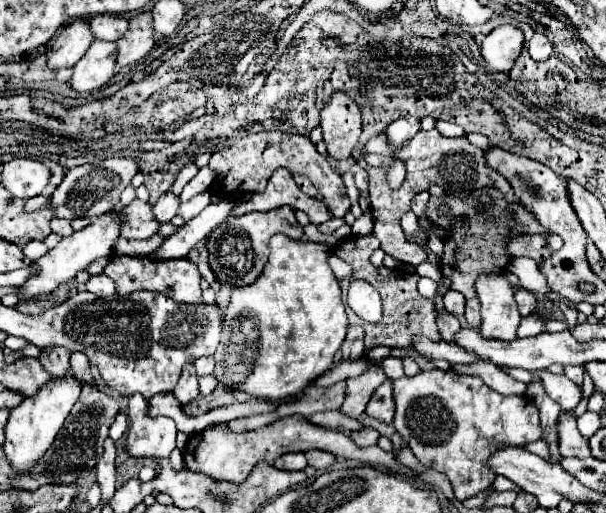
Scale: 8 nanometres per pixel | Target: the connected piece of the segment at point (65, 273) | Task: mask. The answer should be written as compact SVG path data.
M110 211L104 213L96 219L92 219L92 223L80 231L74 231L72 235L64 237L54 249L50 249L50 253L46 253L44 257L40 257L38 261L32 263L32 267L38 269L38 273L34 277L30 277L18 291L20 301L28 301L34 299L38 295L46 295L52 293L54 289L58 289L62 283L68 283L70 279L74 279L74 275L82 269L88 267L88 263L92 263L98 257L110 257L112 255L112 247L116 243L116 239L120 237L120 225L124 225L124 217L120 211Z

